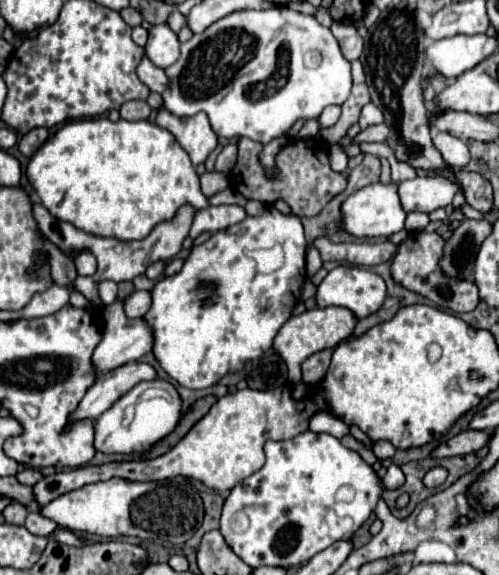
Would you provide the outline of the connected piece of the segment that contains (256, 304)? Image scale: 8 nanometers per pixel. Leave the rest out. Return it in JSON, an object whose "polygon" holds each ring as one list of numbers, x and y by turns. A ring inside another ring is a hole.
{"polygon":[[267,207,259,217,245,217,241,223,217,231,205,243,195,245,177,275,163,277,155,283,151,289,151,309,143,317,153,329,153,355,167,375,187,389,207,389,225,375,241,371,247,361,261,357,301,297,305,283,305,245,299,217,283,215,275,207],[275,243,285,251,285,265,273,272,257,272,256,261,244,253,245,249,273,247]]}

